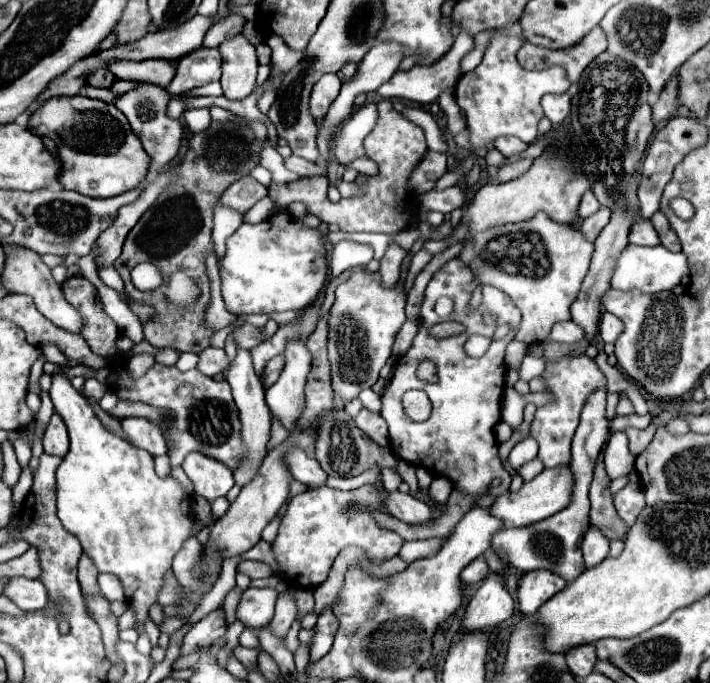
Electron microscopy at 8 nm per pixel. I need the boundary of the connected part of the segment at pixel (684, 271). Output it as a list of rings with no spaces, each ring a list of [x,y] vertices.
[[[626,245],[626,249],[616,257],[616,265],[612,271],[612,287],[620,291],[640,289],[652,295],[652,293],[674,289],[684,275],[688,275],[688,263],[684,253],[672,253],[662,245],[656,245],[656,247]]]

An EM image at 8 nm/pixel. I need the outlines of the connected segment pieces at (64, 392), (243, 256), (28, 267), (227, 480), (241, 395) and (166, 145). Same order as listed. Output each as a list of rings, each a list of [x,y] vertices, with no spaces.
[[[62,375],[52,377],[50,399],[56,413],[64,419],[70,435],[70,449],[56,471],[56,497],[58,497],[58,517],[62,525],[78,537],[84,553],[94,561],[100,573],[112,573],[124,585],[124,595],[134,607],[136,631],[140,633],[136,649],[146,655],[146,631],[144,621],[148,619],[148,609],[158,601],[158,593],[164,585],[164,575],[172,569],[174,555],[182,549],[184,541],[198,533],[196,519],[192,517],[190,493],[172,477],[160,477],[154,471],[154,457],[142,449],[132,447],[122,437],[104,429],[86,399],[70,385]]]
[[[272,215],[258,225],[242,223],[226,241],[220,277],[226,309],[234,315],[302,311],[320,299],[328,283],[324,239],[318,229],[302,227],[290,215]]]
[[[14,247],[14,253],[16,257],[10,257],[6,261],[6,267],[4,267],[4,285],[6,289],[14,291],[14,293],[26,293],[34,299],[34,305],[36,309],[48,319],[52,321],[56,327],[64,329],[64,331],[70,331],[70,333],[76,333],[80,335],[82,333],[82,327],[84,327],[84,319],[80,313],[76,313],[76,309],[64,299],[62,291],[60,291],[60,285],[54,281],[52,273],[50,273],[50,267],[42,263],[40,255],[36,255],[34,251],[28,251],[28,249],[20,249],[20,247]]]
[[[190,453],[184,459],[182,469],[186,471],[188,479],[194,483],[194,493],[208,501],[226,496],[234,485],[232,471],[220,461],[210,459],[202,453]]]
[[[238,347],[238,353],[226,373],[226,381],[230,383],[232,387],[232,395],[234,395],[234,401],[236,401],[236,407],[240,411],[240,421],[242,421],[242,441],[246,445],[246,453],[244,453],[244,459],[240,461],[238,469],[234,471],[234,479],[240,487],[244,487],[246,483],[252,481],[252,477],[256,475],[264,455],[266,455],[266,443],[270,439],[270,411],[268,411],[268,405],[264,401],[264,387],[260,383],[260,379],[256,377],[254,373],[254,367],[252,367],[252,355],[250,351],[244,351],[242,347]]]
[[[142,83],[138,89],[118,97],[114,103],[126,115],[134,135],[138,135],[138,139],[142,141],[142,147],[150,157],[152,169],[166,169],[170,165],[170,161],[176,157],[178,147],[180,147],[180,139],[182,139],[182,123],[178,119],[166,117],[168,101],[170,101],[170,95],[162,87]]]

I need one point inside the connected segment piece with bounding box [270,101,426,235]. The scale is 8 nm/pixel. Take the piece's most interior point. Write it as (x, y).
(386, 206)

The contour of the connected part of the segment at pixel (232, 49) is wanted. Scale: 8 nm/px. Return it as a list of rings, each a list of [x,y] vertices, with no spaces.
[[[244,35],[230,37],[220,45],[222,53],[222,89],[224,97],[238,101],[256,89],[256,51]]]

